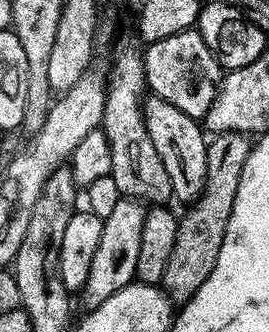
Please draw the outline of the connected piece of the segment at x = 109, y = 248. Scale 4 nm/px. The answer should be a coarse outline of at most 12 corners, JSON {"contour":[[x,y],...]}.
{"contour":[[122,196],[102,222],[83,309],[135,283],[147,205]]}

